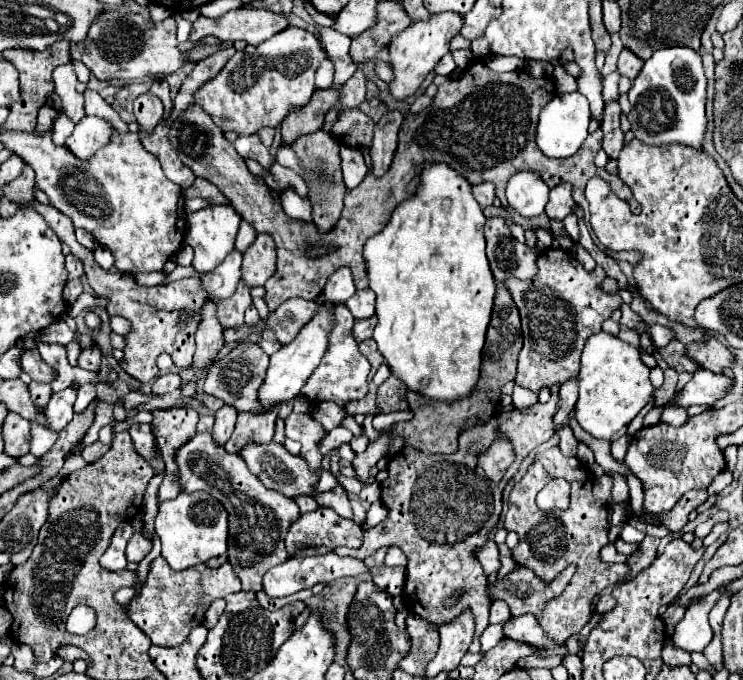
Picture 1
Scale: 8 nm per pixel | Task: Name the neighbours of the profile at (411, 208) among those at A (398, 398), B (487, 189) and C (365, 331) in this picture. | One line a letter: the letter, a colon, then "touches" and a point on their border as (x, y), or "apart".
A: touches (400, 380)
B: touches (474, 198)
C: touches (374, 326)

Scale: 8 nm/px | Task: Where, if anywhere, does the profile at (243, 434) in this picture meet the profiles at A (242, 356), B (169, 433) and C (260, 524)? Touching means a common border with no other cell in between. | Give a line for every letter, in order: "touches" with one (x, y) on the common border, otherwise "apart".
A: touches (250, 412)
B: apart
C: touches (230, 452)

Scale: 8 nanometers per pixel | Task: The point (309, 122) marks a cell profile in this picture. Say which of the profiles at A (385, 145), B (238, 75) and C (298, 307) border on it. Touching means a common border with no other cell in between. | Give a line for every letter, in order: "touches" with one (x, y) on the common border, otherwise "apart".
A: apart
B: touches (297, 107)
C: apart

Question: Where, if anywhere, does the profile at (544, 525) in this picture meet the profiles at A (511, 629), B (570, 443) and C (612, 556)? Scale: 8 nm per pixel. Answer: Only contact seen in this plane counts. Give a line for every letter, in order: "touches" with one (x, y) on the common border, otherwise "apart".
A: touches (545, 633)
B: touches (563, 453)
C: touches (608, 562)

